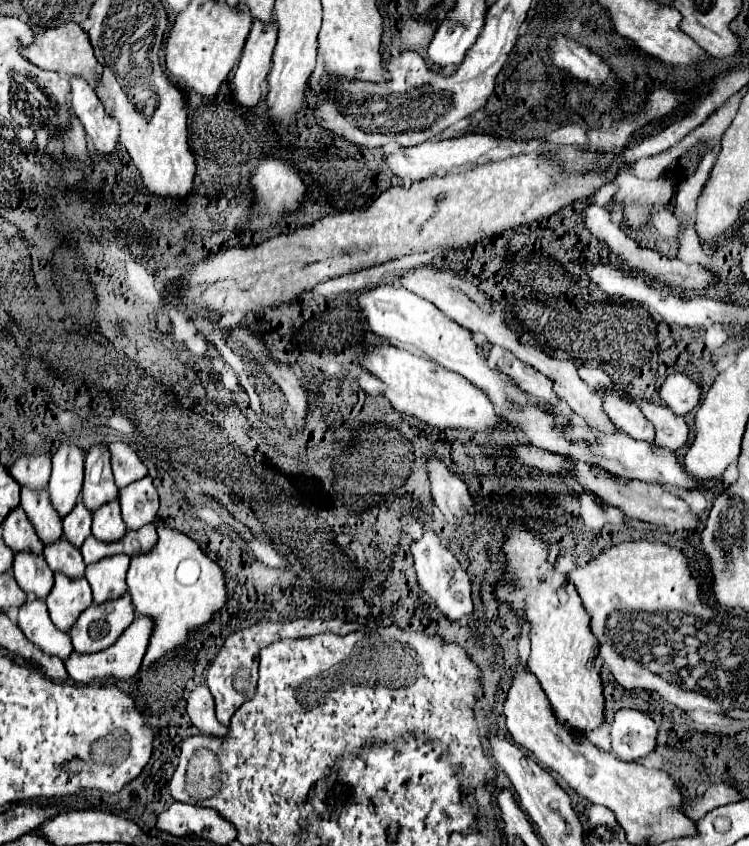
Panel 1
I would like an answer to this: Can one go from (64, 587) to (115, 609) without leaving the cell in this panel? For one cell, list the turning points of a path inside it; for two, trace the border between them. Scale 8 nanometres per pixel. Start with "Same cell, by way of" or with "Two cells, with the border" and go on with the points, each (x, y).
Two cells, with the border (68, 633), (71, 626), (77, 621), (77, 618), (83, 613), (83, 610), (86, 610), (94, 603)

